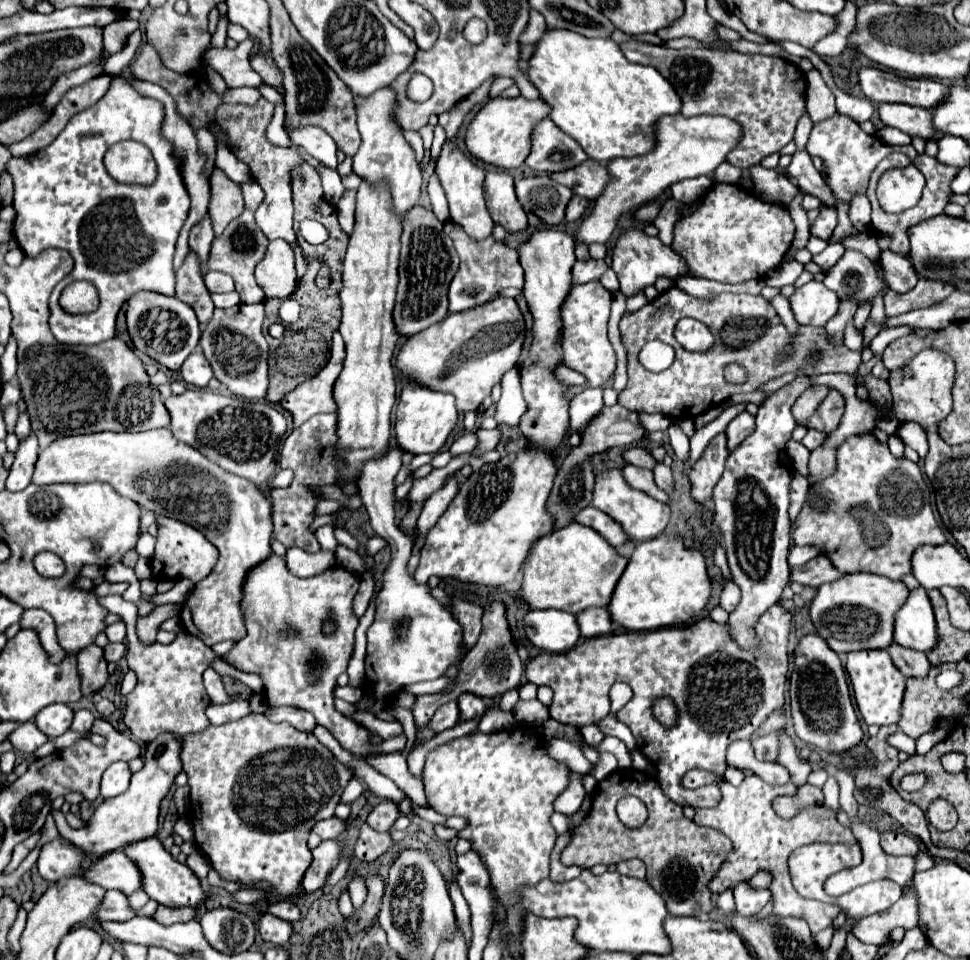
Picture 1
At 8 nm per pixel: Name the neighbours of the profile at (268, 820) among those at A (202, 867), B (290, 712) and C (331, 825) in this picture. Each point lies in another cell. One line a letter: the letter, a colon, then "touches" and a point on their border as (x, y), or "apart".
A: touches (205, 855)
B: touches (287, 722)
C: touches (320, 820)

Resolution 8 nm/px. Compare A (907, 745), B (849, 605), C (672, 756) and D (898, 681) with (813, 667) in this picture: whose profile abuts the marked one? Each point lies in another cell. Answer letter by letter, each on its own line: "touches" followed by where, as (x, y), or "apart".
A: apart
B: touches (828, 645)
C: touches (786, 685)
D: touches (845, 670)

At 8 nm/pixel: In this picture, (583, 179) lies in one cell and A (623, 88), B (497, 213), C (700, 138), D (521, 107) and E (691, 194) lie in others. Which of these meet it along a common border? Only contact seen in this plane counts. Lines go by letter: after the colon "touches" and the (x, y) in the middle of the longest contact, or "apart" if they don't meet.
A: touches (596, 161)
B: apart
C: touches (606, 184)
D: apart
E: apart

